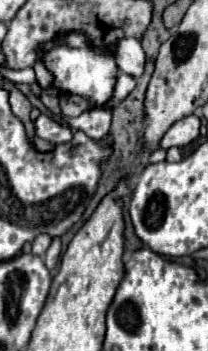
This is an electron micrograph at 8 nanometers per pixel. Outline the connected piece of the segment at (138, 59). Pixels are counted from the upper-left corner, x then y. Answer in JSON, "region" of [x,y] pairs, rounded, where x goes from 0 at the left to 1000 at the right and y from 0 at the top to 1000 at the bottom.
{"region":[[[654,108],[577,114],[558,125],[548,171],[577,205],[625,211],[635,222],[663,222],[692,205],[692,148],[683,148],[683,125]]]}

